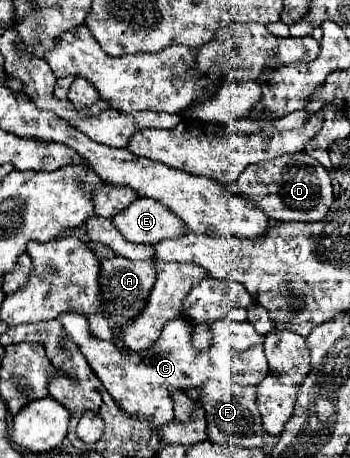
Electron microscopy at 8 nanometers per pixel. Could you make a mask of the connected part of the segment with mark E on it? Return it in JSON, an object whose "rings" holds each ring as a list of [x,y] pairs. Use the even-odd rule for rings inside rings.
{"rings":[[[145,197],[137,199],[117,217],[113,217],[113,223],[127,241],[141,245],[155,245],[163,239],[179,237],[187,231],[185,223],[175,213],[171,213],[159,201]]]}

